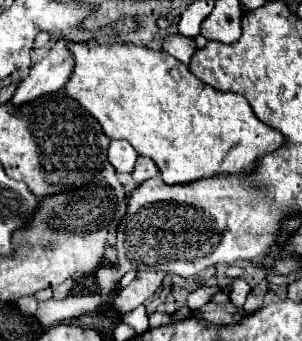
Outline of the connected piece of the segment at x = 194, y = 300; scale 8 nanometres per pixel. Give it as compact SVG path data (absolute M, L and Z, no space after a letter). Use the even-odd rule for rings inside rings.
M202 286L191 292L187 297L187 305L191 310L195 310L208 303L210 298L222 288L219 286Z

